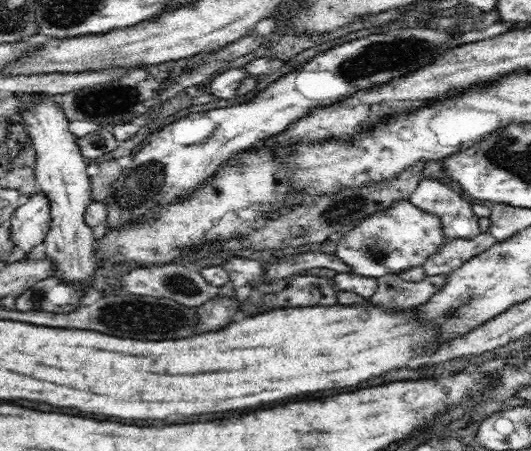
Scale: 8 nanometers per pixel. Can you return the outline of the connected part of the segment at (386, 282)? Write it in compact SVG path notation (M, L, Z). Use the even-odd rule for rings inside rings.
M400 274L382 276L382 287L370 297L372 305L380 305L384 309L412 309L416 305L426 303L440 287L444 287L448 274L426 276L419 282L404 281Z

